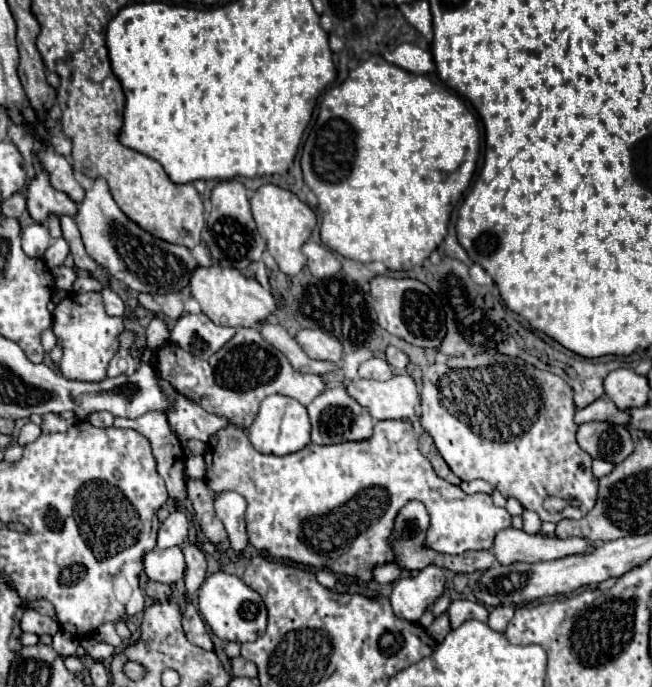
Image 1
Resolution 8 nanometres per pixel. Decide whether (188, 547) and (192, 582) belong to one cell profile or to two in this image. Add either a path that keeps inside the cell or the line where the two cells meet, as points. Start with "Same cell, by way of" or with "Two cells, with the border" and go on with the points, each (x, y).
Same cell, by way of (192, 563)

